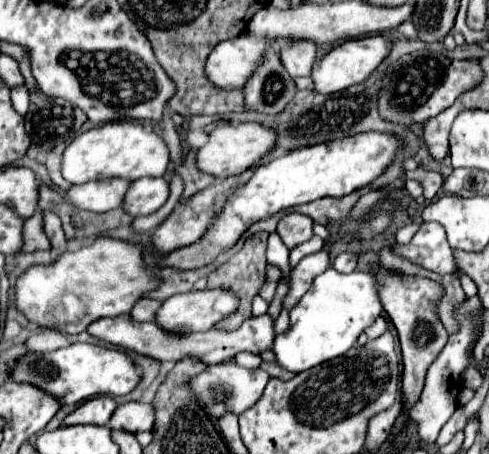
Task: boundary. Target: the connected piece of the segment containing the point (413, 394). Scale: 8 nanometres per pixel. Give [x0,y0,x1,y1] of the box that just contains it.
[376,271,448,409]

